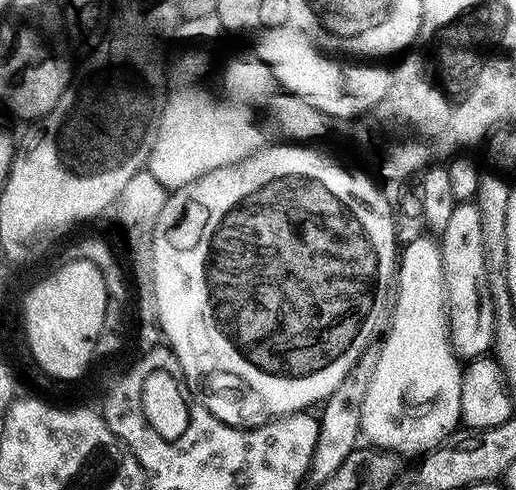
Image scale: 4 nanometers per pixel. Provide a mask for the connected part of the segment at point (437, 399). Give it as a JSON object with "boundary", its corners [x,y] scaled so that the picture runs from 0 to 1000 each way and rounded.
{"boundary":[[[820,480],[802,484],[785,506],[781,500],[773,516],[760,663],[736,702],[733,747],[725,747],[709,820],[702,820],[703,896],[719,912],[766,922],[777,935],[820,933],[859,908],[866,890],[895,865],[895,743],[868,688],[857,518],[851,496],[835,480]]]}

